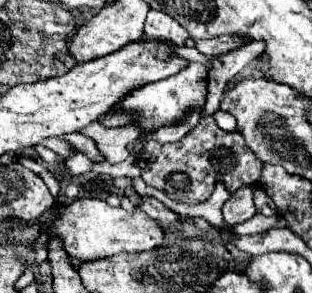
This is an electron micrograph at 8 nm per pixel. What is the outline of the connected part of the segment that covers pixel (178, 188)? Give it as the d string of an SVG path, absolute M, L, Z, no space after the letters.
M212 115L200 119L200 123L178 143L162 145L158 141L148 141L136 161L142 169L142 179L146 181L146 185L164 191L174 201L190 205L206 201L212 195L212 187L216 185L216 181L222 181L226 189L234 193L238 191L238 187L258 183L262 171L262 163L258 161L258 157L248 147L244 147L242 135L222 131Z

